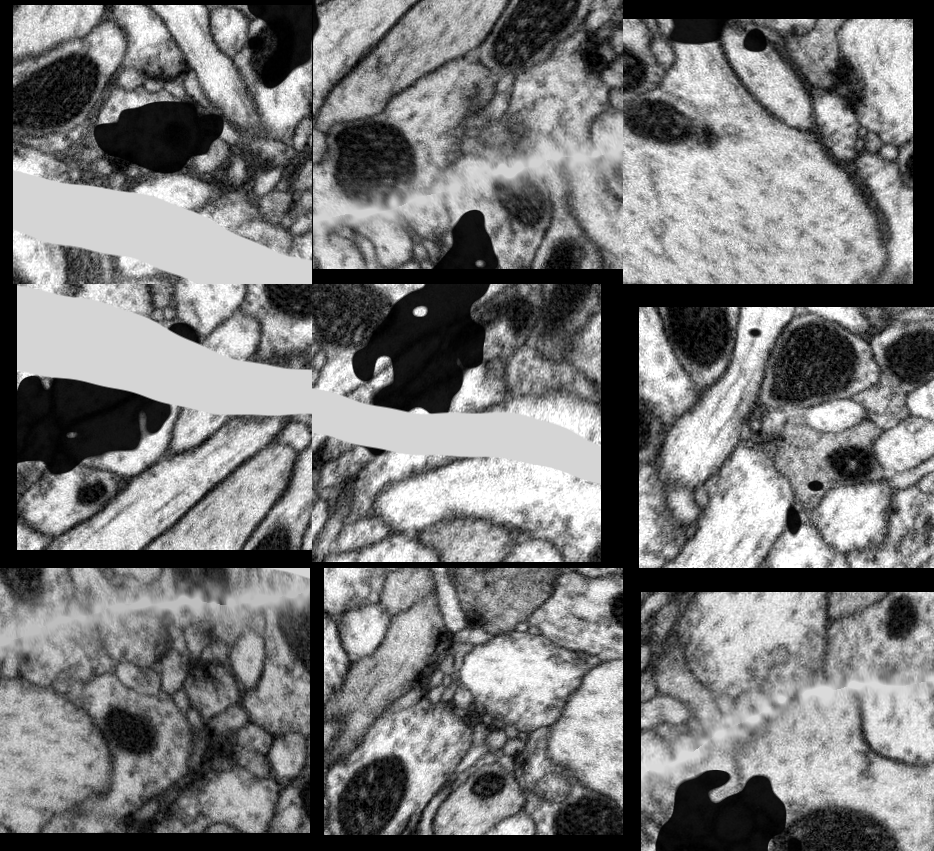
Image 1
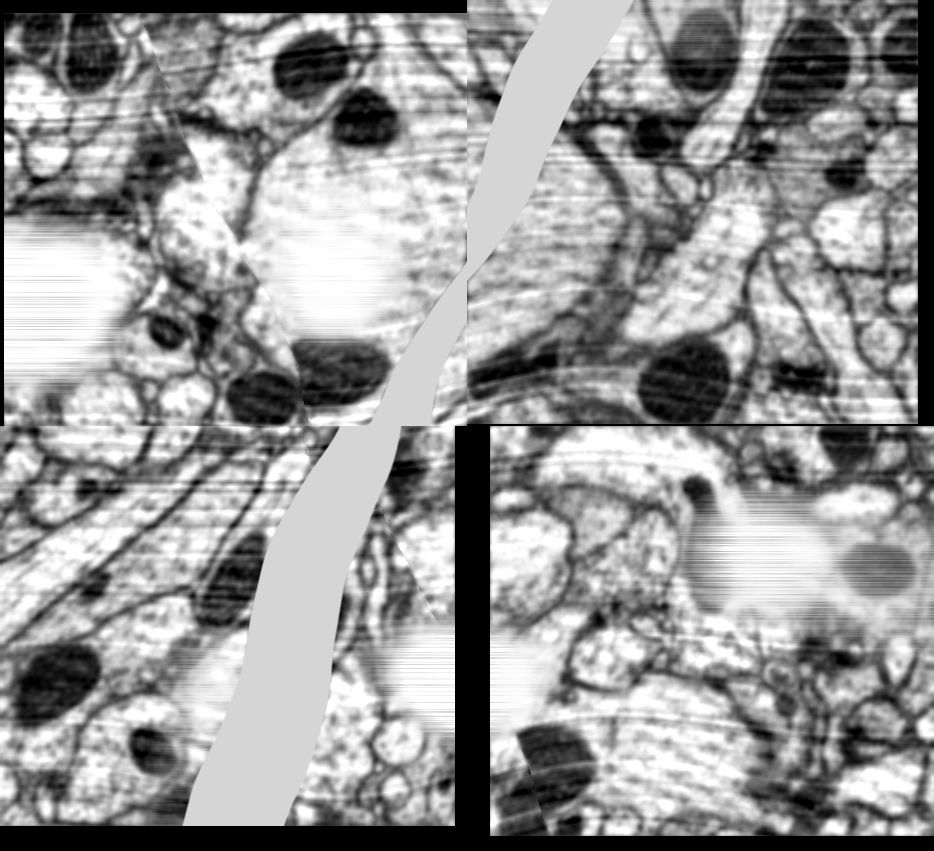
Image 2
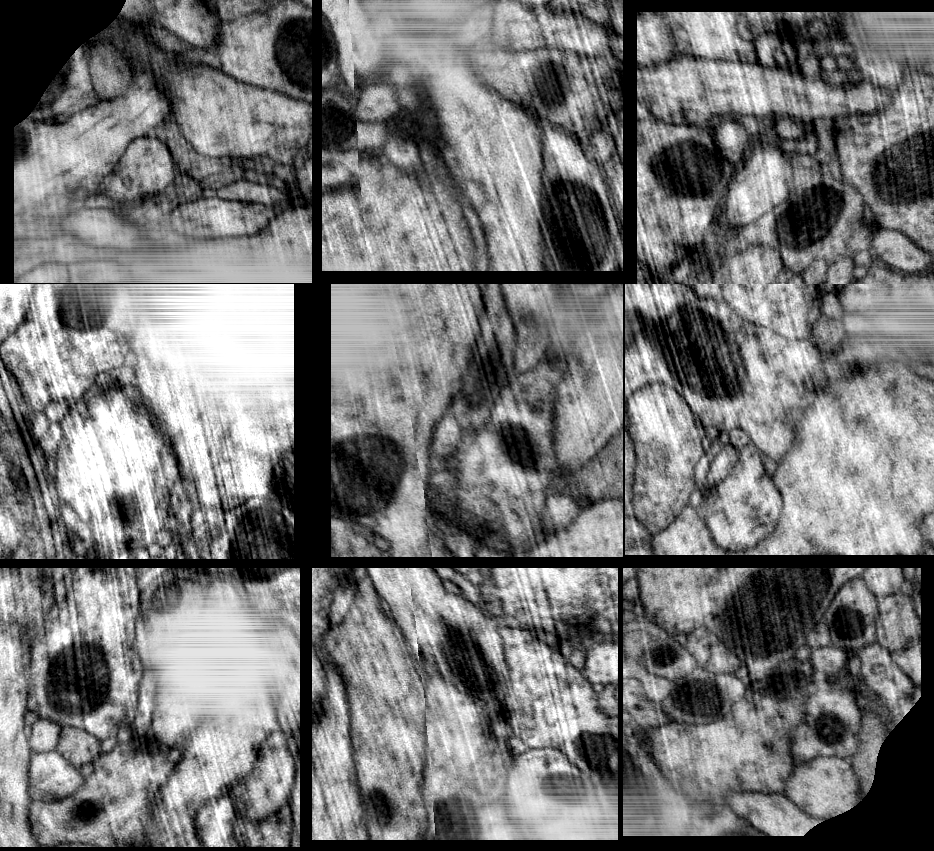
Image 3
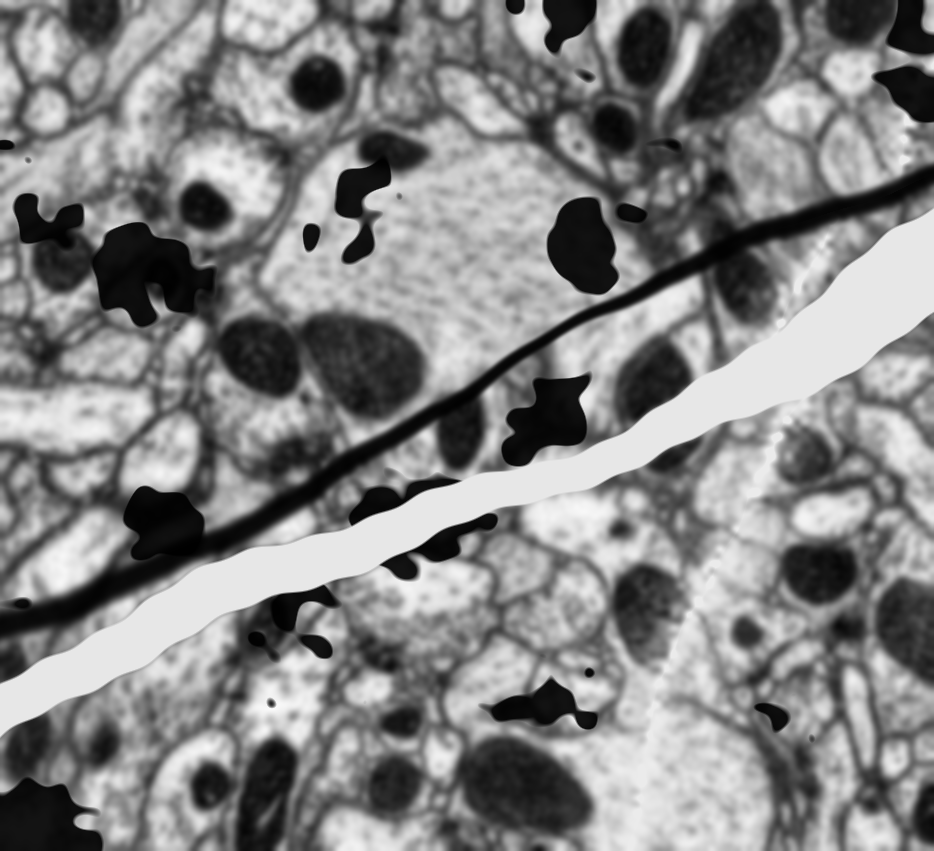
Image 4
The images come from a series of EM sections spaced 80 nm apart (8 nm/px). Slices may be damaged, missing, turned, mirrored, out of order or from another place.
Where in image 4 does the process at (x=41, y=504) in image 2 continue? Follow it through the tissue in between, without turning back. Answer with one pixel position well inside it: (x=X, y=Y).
(x=78, y=480)

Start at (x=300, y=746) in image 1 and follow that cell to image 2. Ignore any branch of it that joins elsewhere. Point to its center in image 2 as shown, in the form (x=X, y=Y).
(x=933, y=726)

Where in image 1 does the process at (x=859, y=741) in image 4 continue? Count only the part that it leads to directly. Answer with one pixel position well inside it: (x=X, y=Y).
(x=247, y=661)

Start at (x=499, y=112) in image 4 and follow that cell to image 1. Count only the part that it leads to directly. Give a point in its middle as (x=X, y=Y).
(x=776, y=85)

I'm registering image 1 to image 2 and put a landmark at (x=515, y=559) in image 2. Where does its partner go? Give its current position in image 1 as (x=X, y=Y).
(x=764, y=623)

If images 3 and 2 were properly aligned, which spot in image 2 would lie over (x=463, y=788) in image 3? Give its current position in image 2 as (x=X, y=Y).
(x=104, y=667)

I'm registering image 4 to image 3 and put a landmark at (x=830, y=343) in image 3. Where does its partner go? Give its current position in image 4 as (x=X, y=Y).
(x=737, y=709)

